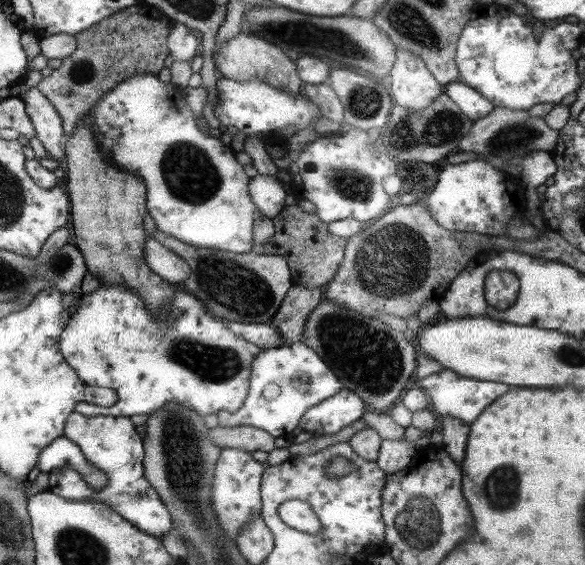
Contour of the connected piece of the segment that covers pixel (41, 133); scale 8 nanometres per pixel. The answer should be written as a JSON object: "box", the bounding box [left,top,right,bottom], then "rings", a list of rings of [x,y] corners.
{"box":[21,87,66,163],"rings":[[[37,87],[29,88],[21,99],[25,101],[25,111],[31,117],[36,136],[50,154],[49,157],[64,163],[66,156],[61,149],[64,128],[61,115],[53,107],[53,103],[47,100],[47,97]]]}

